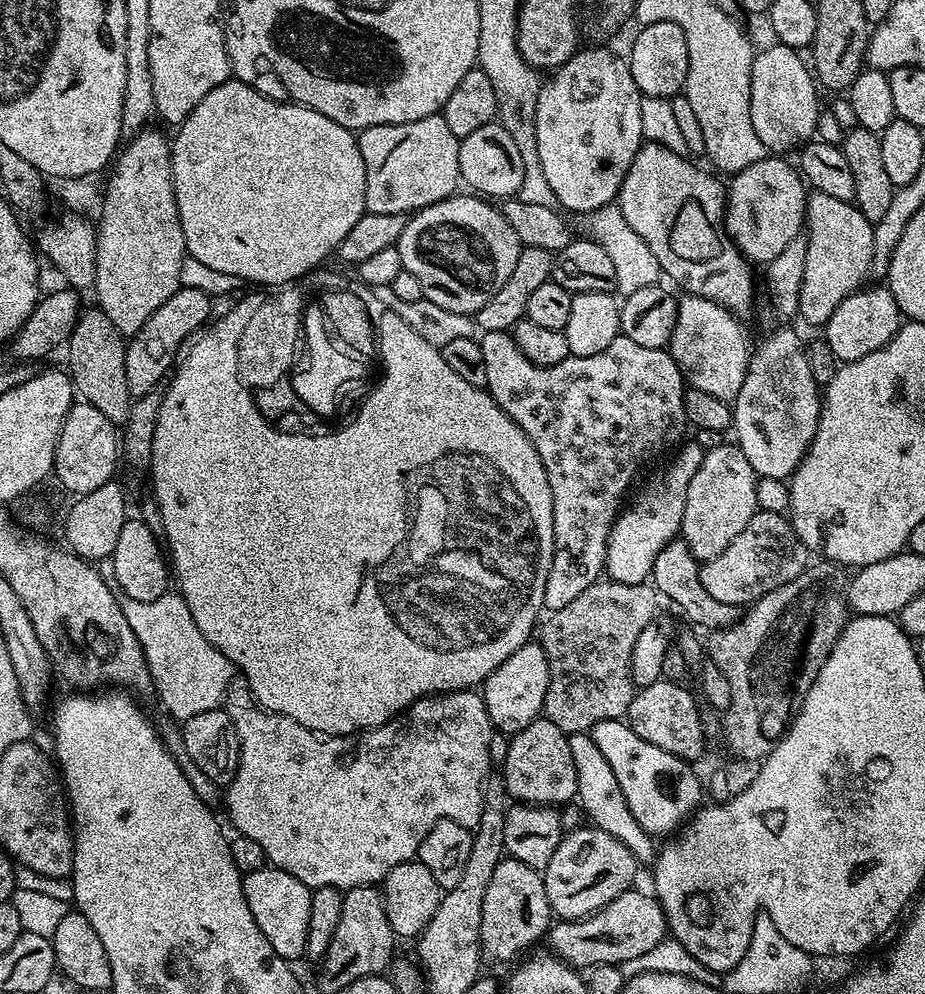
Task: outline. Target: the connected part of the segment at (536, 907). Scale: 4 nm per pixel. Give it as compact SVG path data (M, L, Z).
M500 860L498 866L494 866L490 886L486 886L486 898L482 898L480 951L483 959L493 960L496 964L514 959L535 940L543 941L553 920L554 913L550 898L546 898L543 875L537 869L517 860Z

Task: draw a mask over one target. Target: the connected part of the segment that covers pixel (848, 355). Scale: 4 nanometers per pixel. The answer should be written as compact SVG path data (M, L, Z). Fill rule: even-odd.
M887 286L868 287L851 292L840 303L838 310L830 314L828 323L823 325L822 338L828 343L830 350L834 350L837 361L866 358L866 354L874 354L874 350L885 348L901 326L900 307L898 302L894 302L894 294L890 294Z

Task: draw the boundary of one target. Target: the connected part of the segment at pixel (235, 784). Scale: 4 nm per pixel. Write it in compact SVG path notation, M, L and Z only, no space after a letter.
M233 679L228 688L228 695L224 697L222 705L225 712L230 714L234 722L234 730L238 734L240 743L240 761L234 778L226 785L228 792L228 816L232 819L235 831L246 838L254 838L258 846L262 846L265 861L273 868L286 870L286 874L294 874L298 882L302 882L310 889L317 888L360 888L363 884L379 885L394 866L398 866L407 860L417 859L422 838L438 822L449 820L458 822L458 826L475 830L482 818L482 806L484 805L484 782L490 775L488 763L492 760L492 736L494 729L490 722L490 714L484 705L483 695L476 690L463 692L438 692L435 696L423 696L421 700L405 708L399 716L393 720L387 720L382 726L370 728L366 732L350 736L323 736L321 732L310 730L294 718L286 718L277 712L267 712L252 699L252 692L248 689L243 679Z

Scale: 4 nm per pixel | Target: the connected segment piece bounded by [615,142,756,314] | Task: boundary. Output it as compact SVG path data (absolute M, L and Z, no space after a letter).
M641 144L638 154L634 154L630 162L630 170L626 170L626 178L622 178L615 203L620 205L622 218L626 218L626 222L630 222L630 226L642 237L642 242L650 246L650 254L658 258L658 266L667 279L669 276L674 283L681 284L685 293L718 302L733 314L748 312L756 296L756 280L752 277L753 265L748 257L742 255L724 226L725 185L720 185L711 171L703 172L691 162L696 163L687 155L680 155L664 145Z

